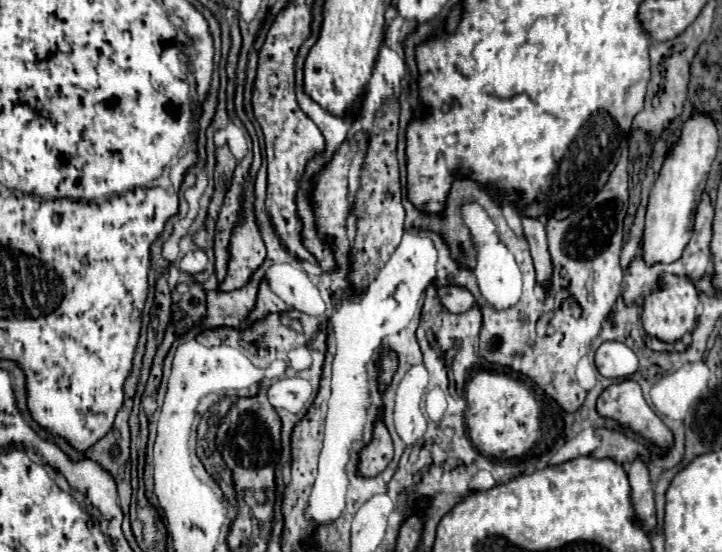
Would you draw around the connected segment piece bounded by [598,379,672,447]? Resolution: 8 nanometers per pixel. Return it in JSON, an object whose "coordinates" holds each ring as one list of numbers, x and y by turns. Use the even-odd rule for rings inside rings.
{"coordinates":[[626,379,610,385,598,399,598,413,602,417,612,417,624,427,638,431,646,439,654,441,658,447,672,445,670,429,660,421,660,417,648,407,642,397,640,385]]}

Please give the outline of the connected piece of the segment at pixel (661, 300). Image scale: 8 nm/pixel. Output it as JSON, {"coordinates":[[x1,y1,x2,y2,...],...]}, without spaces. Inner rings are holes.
{"coordinates":[[666,275,660,281,660,291,652,291,646,297,644,313,642,313,642,323,648,335,658,337,666,343,676,343,680,341,686,333,692,333,698,325,698,291,694,283,688,277,676,277,676,275]]}

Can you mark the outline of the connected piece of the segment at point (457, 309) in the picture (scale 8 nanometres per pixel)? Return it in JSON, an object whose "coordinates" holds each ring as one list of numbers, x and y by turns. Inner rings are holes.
{"coordinates":[[458,285,438,287,438,297,450,313,464,313,464,311,472,309,476,303,474,295,466,287,458,287]]}

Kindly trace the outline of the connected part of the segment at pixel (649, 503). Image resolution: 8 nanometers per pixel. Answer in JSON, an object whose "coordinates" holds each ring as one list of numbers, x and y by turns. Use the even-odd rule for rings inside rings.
{"coordinates":[[638,457,628,471,630,487,632,487,632,503,636,507,636,515,640,515,640,523,650,533,656,525,656,505,654,505,654,485,650,479,648,465]]}

